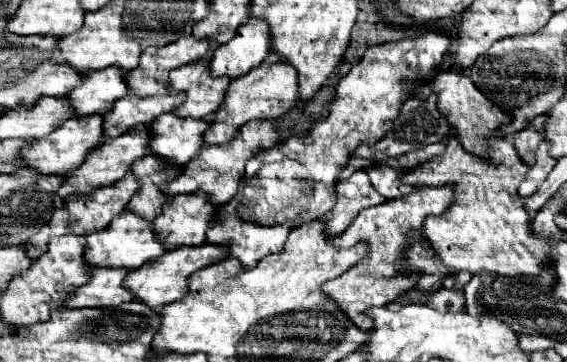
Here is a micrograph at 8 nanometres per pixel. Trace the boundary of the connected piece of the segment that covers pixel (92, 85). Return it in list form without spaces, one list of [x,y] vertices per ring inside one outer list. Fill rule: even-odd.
[[[107,67],[107,71],[87,71],[81,77],[83,83],[67,93],[77,115],[105,115],[117,99],[127,95],[123,71],[115,71],[115,67]]]

